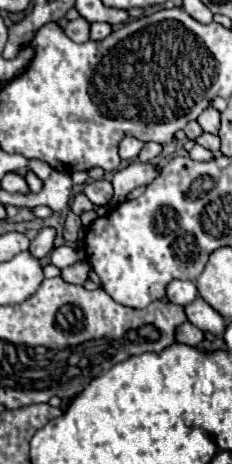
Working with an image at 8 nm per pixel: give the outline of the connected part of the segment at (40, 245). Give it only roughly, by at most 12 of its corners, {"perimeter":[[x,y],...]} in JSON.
{"perimeter":[[40,229],[30,245],[34,257],[46,257],[54,249],[56,229]]}

